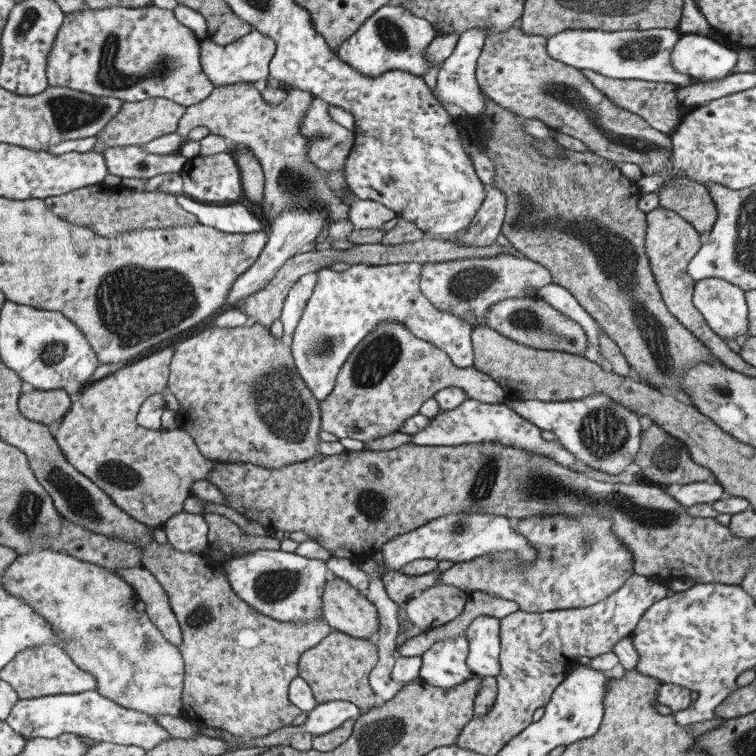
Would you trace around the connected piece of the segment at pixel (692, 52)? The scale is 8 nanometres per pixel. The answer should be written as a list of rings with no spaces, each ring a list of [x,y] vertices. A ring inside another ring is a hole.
[[[681,34],[669,55],[675,72],[701,83],[733,73],[738,57],[737,52],[698,34]]]

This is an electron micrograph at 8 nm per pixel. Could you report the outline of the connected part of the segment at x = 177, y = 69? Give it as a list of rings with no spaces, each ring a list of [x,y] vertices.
[[[152,4],[139,8],[83,8],[64,14],[47,57],[46,77],[49,86],[65,87],[91,96],[117,98],[122,102],[159,97],[189,107],[207,98],[213,89],[199,62],[201,49],[201,40],[197,40],[187,27],[177,22],[172,10],[160,9]]]

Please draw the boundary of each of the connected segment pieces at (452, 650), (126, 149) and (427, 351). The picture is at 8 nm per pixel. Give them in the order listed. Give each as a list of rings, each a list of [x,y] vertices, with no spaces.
[[[464,632],[455,639],[434,642],[424,651],[419,679],[439,689],[450,689],[474,675],[465,663],[468,642]]]
[[[110,146],[101,152],[109,174],[119,178],[151,178],[180,172],[187,158],[181,154],[149,154],[142,146]]]
[[[380,322],[357,346],[340,366],[335,377],[333,390],[325,400],[318,402],[320,415],[320,430],[340,438],[352,438],[366,443],[370,440],[394,434],[403,427],[403,423],[415,414],[419,407],[436,391],[446,387],[457,387],[463,390],[468,399],[483,404],[498,404],[505,402],[507,396],[502,388],[487,374],[475,370],[473,366],[457,368],[449,357],[436,346],[415,338],[406,326],[398,322]]]

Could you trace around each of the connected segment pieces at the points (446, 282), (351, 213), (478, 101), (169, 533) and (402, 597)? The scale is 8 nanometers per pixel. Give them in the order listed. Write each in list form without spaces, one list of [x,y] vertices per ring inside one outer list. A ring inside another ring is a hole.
[[[499,253],[495,257],[479,257],[457,259],[447,262],[422,263],[418,287],[421,294],[440,311],[447,311],[468,322],[472,328],[483,325],[487,309],[496,302],[508,298],[531,297],[525,296],[525,288],[540,289],[551,283],[549,271],[538,262],[533,262],[527,257],[518,258],[507,253]]]
[[[356,198],[348,208],[347,219],[352,224],[352,230],[369,230],[380,228],[388,220],[397,218],[395,211],[385,208],[374,200]]]
[[[470,28],[460,34],[451,55],[442,62],[436,74],[436,84],[432,91],[435,100],[440,104],[456,104],[467,113],[466,116],[477,116],[484,107],[484,95],[474,77],[474,70],[485,36],[486,28]]]
[[[181,509],[161,524],[166,535],[166,542],[179,552],[207,553],[206,535],[208,526],[202,515]]]
[[[380,551],[375,552],[372,558],[381,568],[381,580],[389,600],[392,600],[401,610],[398,612],[398,618],[406,617],[403,609],[406,607],[406,601],[411,598],[411,594],[417,592],[417,590],[423,591],[433,585],[437,585],[442,573],[436,568],[427,574],[409,576],[384,566]]]

